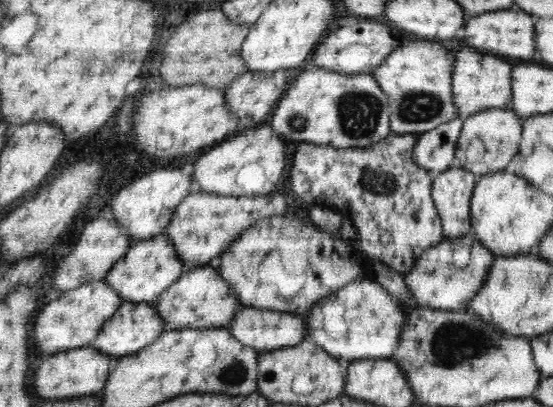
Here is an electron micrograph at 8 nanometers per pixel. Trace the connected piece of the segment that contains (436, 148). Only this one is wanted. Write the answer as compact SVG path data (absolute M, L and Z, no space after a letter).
M458 117L418 135L413 160L428 171L432 179L456 165L455 151L462 126L463 119Z

